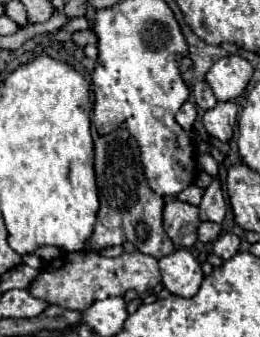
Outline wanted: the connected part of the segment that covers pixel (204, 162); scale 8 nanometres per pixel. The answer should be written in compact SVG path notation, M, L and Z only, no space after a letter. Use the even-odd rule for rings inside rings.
M209 154L200 155L198 164L202 171L208 173L211 176L215 176L219 170L218 162Z

